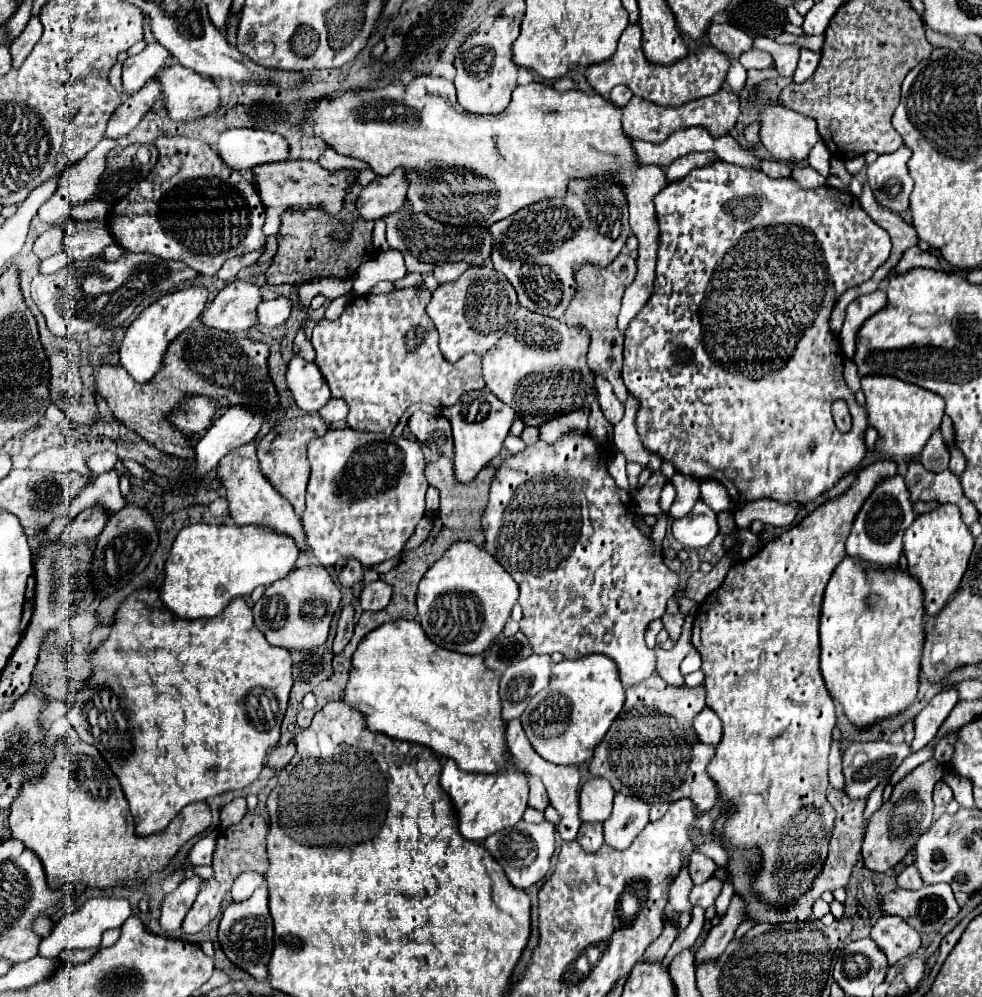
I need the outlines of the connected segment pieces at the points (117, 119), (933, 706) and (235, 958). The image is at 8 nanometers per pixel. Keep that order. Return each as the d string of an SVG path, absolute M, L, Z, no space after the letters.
M151 81L141 91L127 97L109 119L105 137L107 139L127 137L131 129L135 129L137 123L143 119L143 115L151 109L151 105L159 99L159 95L161 95L161 85L157 81Z
M951 687L949 691L937 693L929 701L929 705L915 717L915 739L911 741L911 751L919 751L935 737L937 729L947 719L947 715L951 713L951 709L955 707L957 701L959 701L959 697L957 697L955 687Z
M261 885L259 889L255 889L255 893L247 901L227 905L223 911L223 917L219 923L219 935L217 935L219 945L227 955L227 959L237 967L241 967L243 971L247 971L249 975L253 975L257 981L267 979L269 975L267 965L273 953L273 919L269 915L267 897L269 897L267 887Z

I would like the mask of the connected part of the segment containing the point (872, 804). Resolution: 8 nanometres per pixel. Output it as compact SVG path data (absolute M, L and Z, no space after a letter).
M890 778L885 779L882 783L879 784L879 787L876 787L873 790L873 793L869 795L869 799L867 799L867 809L865 809L865 819L869 819L879 807L881 807L881 803L883 803L883 799L881 799L881 793L883 793L885 786L889 783Z

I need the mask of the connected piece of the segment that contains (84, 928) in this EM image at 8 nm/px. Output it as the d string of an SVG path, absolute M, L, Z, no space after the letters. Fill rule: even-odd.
M91 897L83 903L81 909L64 915L49 937L41 939L39 945L39 955L41 957L59 957L61 951L65 949L89 949L89 947L99 947L101 945L101 935L105 929L121 927L123 921L131 915L131 905L123 897Z

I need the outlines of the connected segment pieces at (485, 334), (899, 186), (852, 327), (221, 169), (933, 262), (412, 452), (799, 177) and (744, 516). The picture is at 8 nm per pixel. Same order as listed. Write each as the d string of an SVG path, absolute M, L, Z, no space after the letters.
M489 261L487 265L467 269L453 283L439 285L431 295L427 315L433 319L439 331L439 347L443 357L455 363L465 353L483 355L487 349L491 349L501 339L501 335L505 335L517 307L519 303L513 285L509 285L507 277L497 273Z
M901 147L895 153L879 155L867 165L867 181L879 205L901 213L909 207L913 179L907 171L909 149Z
M873 291L869 295L861 295L857 297L849 307L847 307L847 317L843 323L843 329L839 333L841 339L841 347L845 357L851 361L855 357L855 341L857 341L857 331L861 329L861 325L875 315L883 305L887 303L887 295L883 291Z
M183 135L157 137L155 147L159 149L155 167L109 213L107 227L119 247L183 261L209 277L227 259L263 249L265 235L261 227L265 223L265 207L259 191L243 173L221 163L217 153L199 139Z
M911 247L903 253L901 261L897 263L895 271L897 273L905 273L909 269L915 269L915 267L939 267L939 257L935 253L929 253L929 251L921 251L919 247Z
M329 429L325 435L307 445L311 477L307 485L307 507L301 517L307 545L317 557L319 565L333 567L341 557L353 557L367 569L375 563L399 555L407 539L415 533L417 523L425 515L425 493L429 483L425 479L425 459L421 445L407 437L387 437L383 433Z
M797 167L797 169L793 169L793 179L803 189L815 189L815 187L825 183L825 177L821 177L813 167Z
M759 499L745 503L734 510L734 521L739 528L749 528L753 521L761 521L763 525L787 527L793 523L797 513L797 503L783 505L773 499Z

